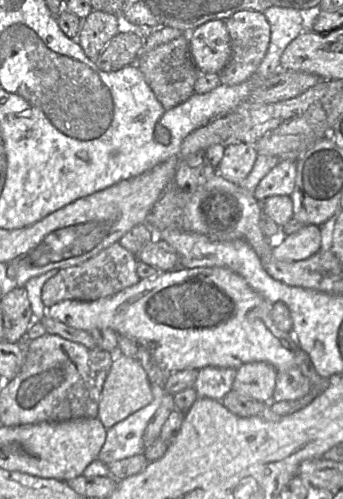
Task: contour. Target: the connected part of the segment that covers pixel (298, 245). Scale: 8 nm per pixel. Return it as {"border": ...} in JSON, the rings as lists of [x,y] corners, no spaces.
{"border":[[[304,225],[297,232],[286,236],[283,242],[273,248],[273,257],[278,261],[300,261],[322,249],[319,226]]]}

